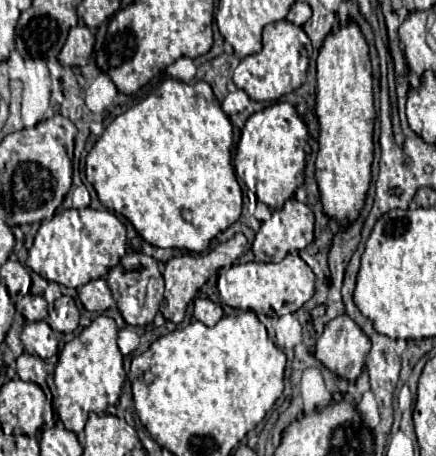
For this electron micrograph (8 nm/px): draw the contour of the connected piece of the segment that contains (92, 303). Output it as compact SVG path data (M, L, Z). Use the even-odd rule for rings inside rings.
M96 279L96 281L82 285L78 289L78 297L90 313L104 313L106 309L110 309L114 305L112 293L110 293L104 279Z

